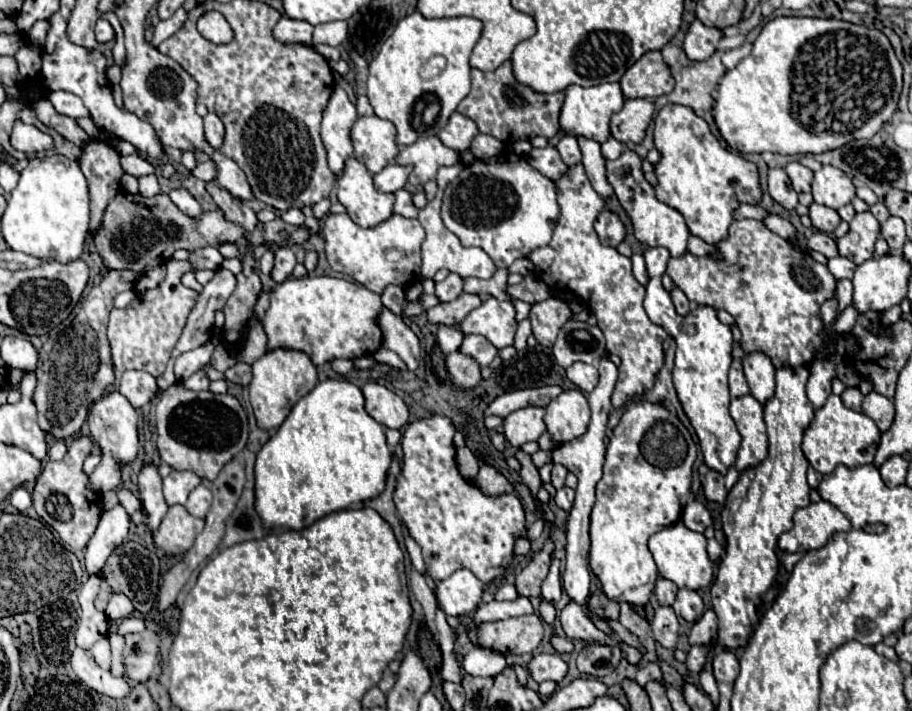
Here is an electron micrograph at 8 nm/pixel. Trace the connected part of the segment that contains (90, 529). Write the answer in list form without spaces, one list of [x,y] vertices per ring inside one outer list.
[[[88,437],[74,439],[72,447],[68,449],[62,461],[58,463],[48,461],[44,465],[32,493],[34,509],[40,515],[40,519],[44,519],[72,549],[84,549],[100,521],[100,497],[98,493],[90,493],[90,489],[86,487],[88,475],[82,471],[82,463],[90,453],[92,453],[92,441]]]

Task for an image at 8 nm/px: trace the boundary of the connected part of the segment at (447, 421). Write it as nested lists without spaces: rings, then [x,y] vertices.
[[[430,415],[412,421],[406,427],[402,437],[402,473],[396,477],[396,489],[392,493],[392,499],[402,523],[410,531],[412,539],[420,545],[428,575],[434,581],[442,581],[458,569],[470,569],[480,581],[488,583],[494,577],[502,575],[504,569],[512,563],[516,539],[526,537],[524,509],[514,493],[484,495],[474,481],[466,481],[460,475],[456,465],[456,449],[452,443],[454,431],[456,427],[452,425],[452,419],[444,415]]]

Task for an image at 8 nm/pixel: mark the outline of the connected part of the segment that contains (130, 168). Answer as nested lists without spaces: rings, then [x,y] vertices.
[[[138,153],[122,157],[122,167],[128,175],[134,175],[134,177],[144,177],[144,175],[154,171],[154,167],[144,157],[140,157]]]

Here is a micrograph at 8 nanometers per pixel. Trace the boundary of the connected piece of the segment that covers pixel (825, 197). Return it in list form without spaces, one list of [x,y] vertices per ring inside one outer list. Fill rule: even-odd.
[[[824,165],[820,171],[814,173],[812,195],[816,203],[840,209],[842,205],[848,205],[856,197],[856,187],[844,171],[832,165]]]

